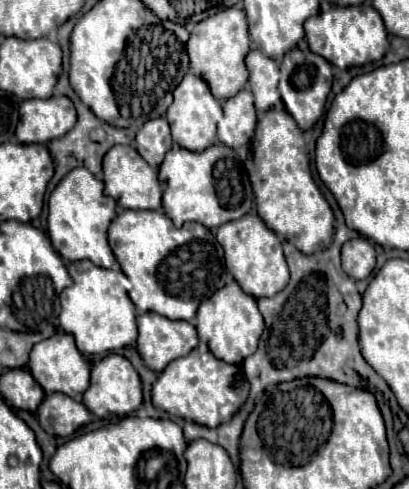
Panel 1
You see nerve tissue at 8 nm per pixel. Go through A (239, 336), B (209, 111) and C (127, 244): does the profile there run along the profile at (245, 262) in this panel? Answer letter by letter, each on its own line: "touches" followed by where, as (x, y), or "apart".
A: touches (242, 289)
B: apart
C: touches (222, 249)

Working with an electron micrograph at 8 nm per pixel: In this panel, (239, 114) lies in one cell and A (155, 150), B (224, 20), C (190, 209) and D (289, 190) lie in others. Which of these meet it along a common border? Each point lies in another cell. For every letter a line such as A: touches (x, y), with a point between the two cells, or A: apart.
A: apart
B: touches (235, 94)
C: touches (227, 145)
D: touches (254, 129)

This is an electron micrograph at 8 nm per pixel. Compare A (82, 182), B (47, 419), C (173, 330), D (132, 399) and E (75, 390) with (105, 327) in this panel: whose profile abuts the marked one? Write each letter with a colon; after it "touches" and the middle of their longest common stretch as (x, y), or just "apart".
A: touches (93, 263)
B: apart
C: touches (136, 330)
D: touches (108, 353)
E: touches (74, 341)

